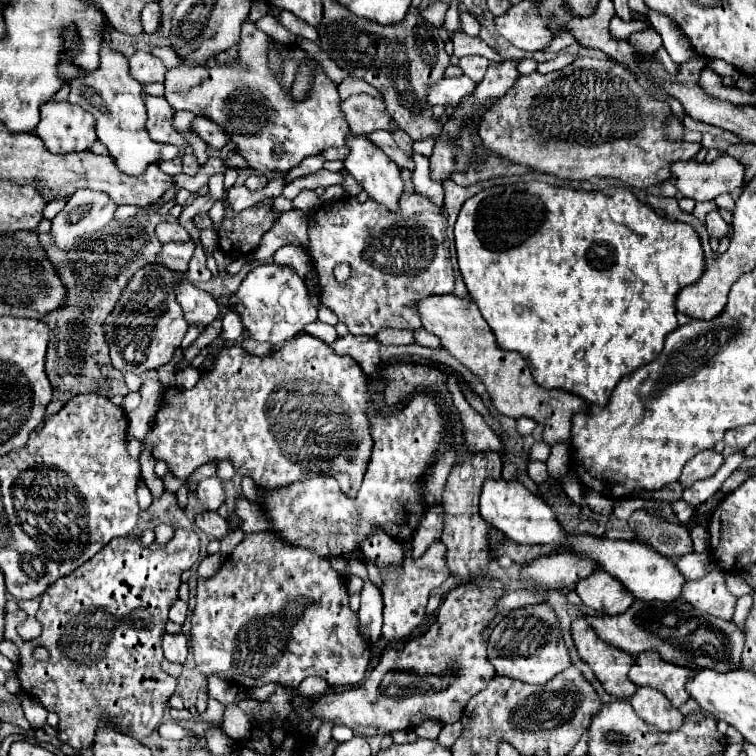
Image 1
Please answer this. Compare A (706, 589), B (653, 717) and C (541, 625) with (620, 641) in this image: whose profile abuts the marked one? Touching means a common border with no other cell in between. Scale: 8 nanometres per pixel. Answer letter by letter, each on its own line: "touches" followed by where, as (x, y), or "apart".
A: touches (704, 611)
B: apart
C: apart

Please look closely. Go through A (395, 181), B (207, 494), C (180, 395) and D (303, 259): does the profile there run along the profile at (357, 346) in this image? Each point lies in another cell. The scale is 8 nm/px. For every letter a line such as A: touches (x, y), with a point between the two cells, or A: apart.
A: apart
B: apart
C: touches (352, 359)
D: apart

